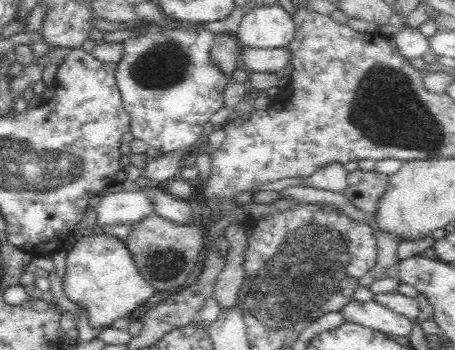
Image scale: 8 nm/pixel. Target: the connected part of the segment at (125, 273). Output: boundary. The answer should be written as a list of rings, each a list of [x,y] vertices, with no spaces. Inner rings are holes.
[[[103,234],[77,236],[75,241],[70,249],[62,248],[59,256],[62,284],[65,295],[87,309],[90,323],[96,330],[124,318],[156,294],[137,268],[126,241]]]

